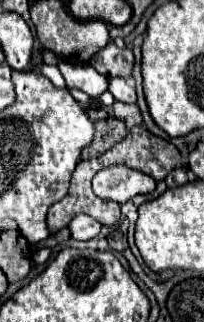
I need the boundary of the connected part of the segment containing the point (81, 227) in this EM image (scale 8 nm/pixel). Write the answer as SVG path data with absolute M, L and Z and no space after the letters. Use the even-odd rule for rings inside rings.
M76 215L70 223L72 237L78 241L94 239L100 233L100 229L102 229L102 225L94 217L88 217L88 215Z

